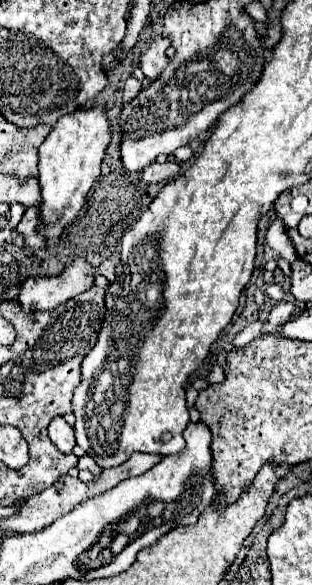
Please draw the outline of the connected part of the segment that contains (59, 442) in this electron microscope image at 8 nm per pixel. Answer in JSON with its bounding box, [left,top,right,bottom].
[48,416,74,454]

